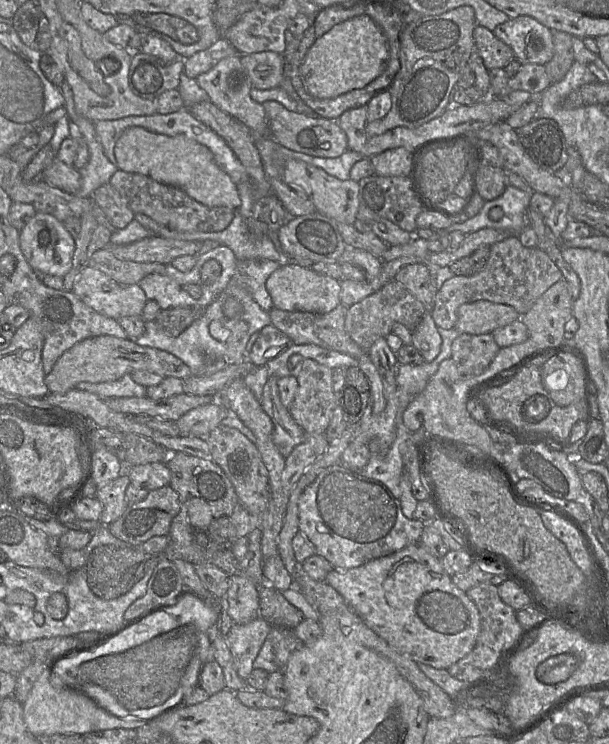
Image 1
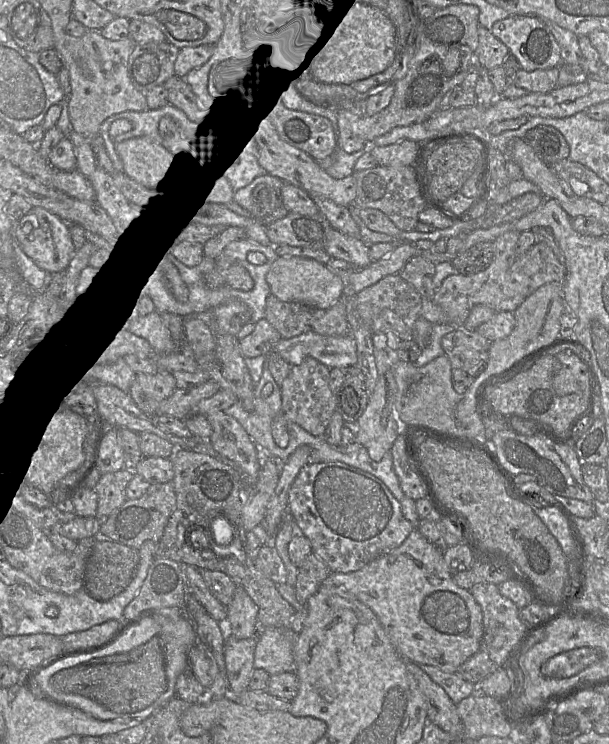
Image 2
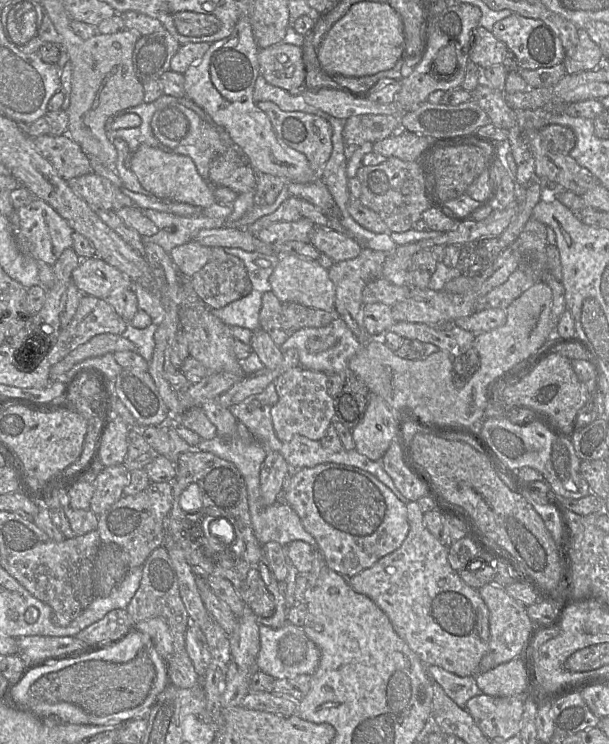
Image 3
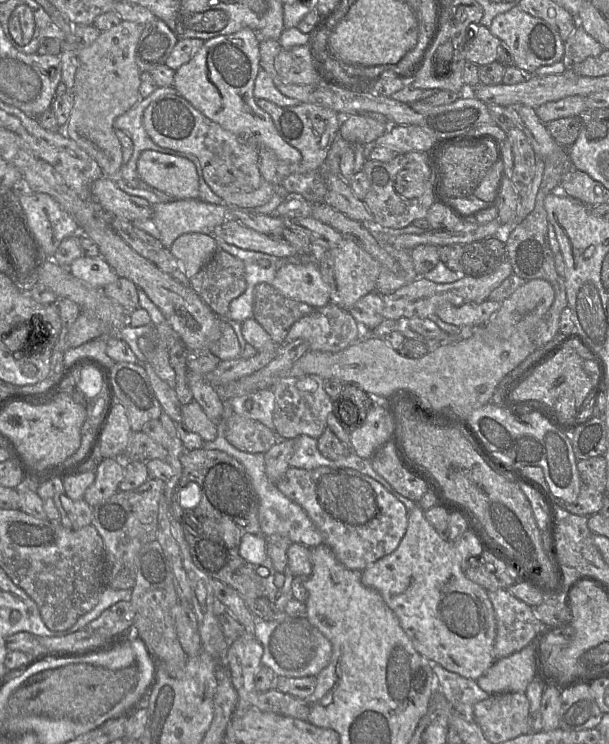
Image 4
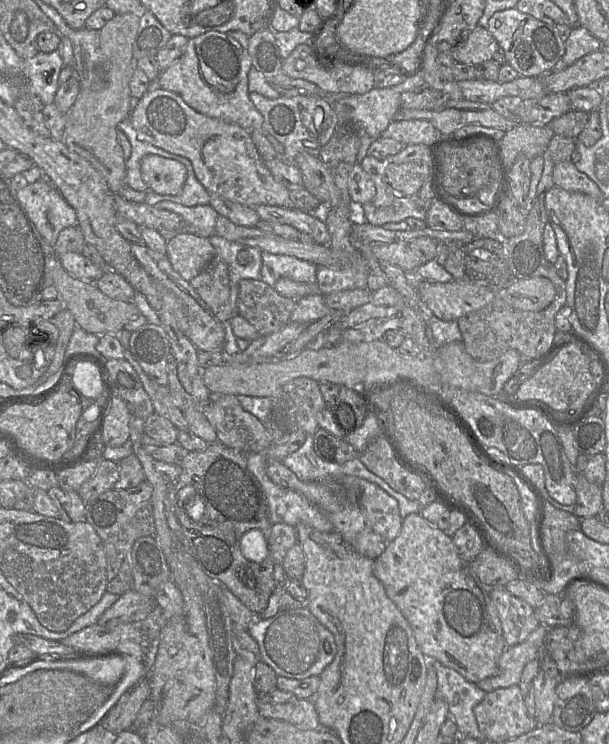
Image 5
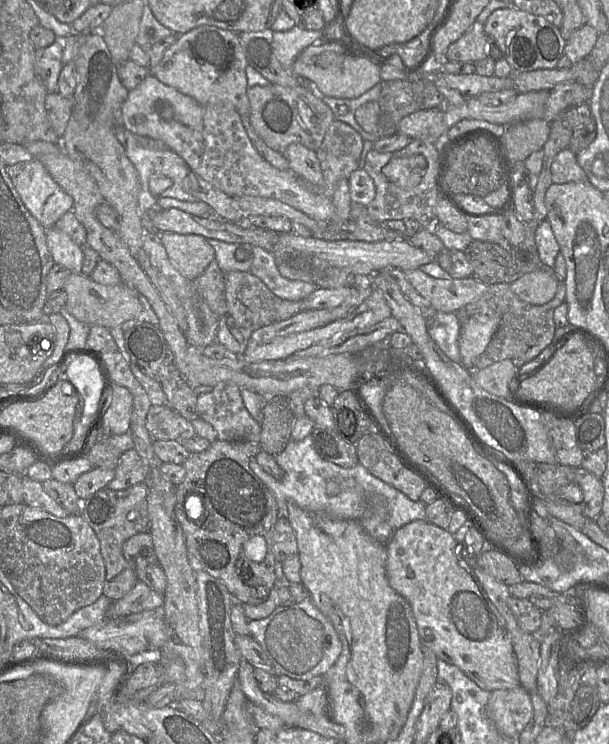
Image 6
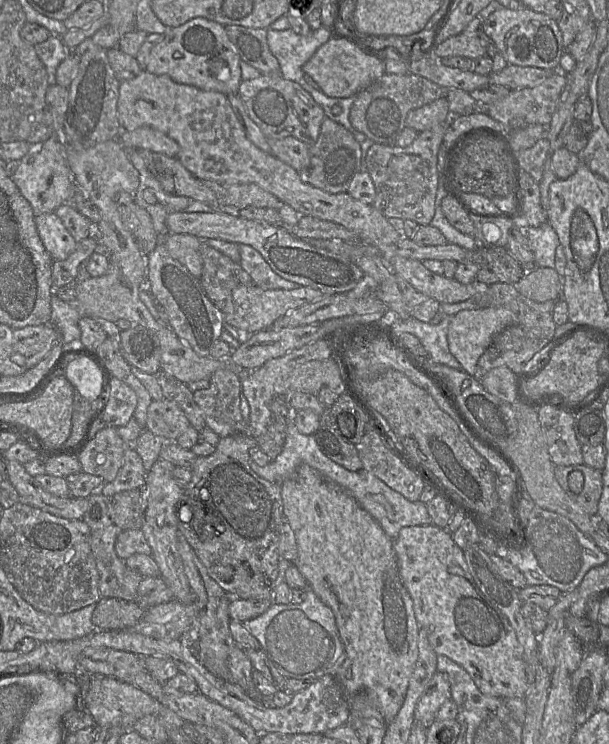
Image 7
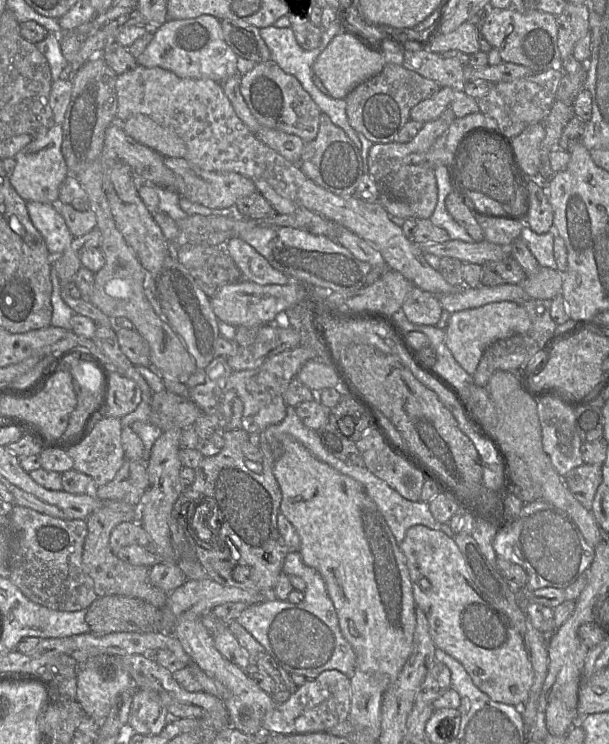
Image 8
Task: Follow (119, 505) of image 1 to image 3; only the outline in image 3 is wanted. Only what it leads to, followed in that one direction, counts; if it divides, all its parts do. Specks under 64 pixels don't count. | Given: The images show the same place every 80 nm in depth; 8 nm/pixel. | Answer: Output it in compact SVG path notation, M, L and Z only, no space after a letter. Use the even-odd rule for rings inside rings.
M124 464L104 467L95 480L95 492L90 509L99 516L123 495L128 484L130 472Z

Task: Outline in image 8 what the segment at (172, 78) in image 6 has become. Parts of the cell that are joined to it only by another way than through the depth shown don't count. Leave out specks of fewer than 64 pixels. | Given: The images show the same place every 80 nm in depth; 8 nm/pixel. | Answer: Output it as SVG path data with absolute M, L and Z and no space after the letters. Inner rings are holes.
M214 16L168 20L152 31L152 41L136 59L138 65L163 68L181 78L210 79L216 83L223 83L238 72L238 55L225 42L220 20Z

